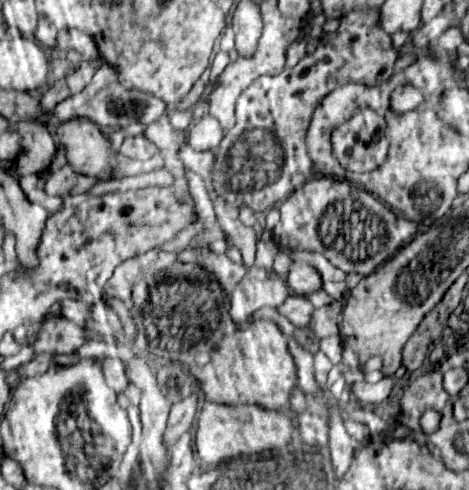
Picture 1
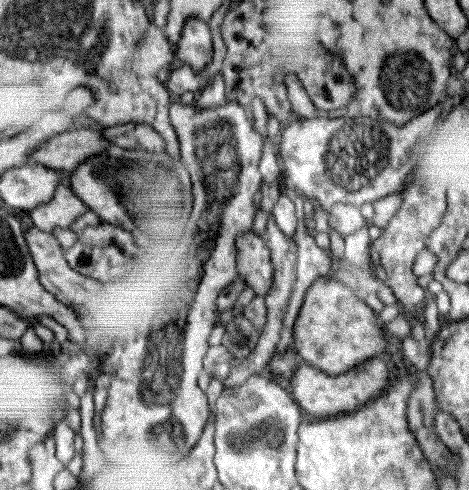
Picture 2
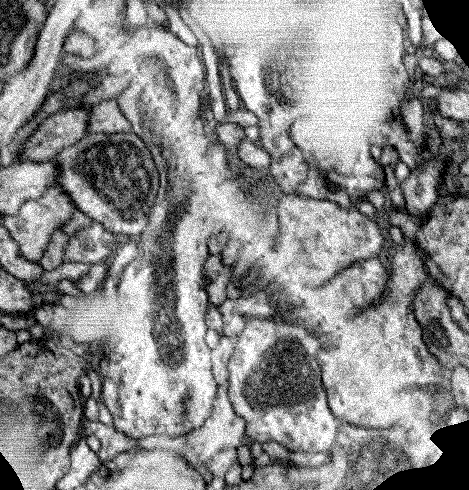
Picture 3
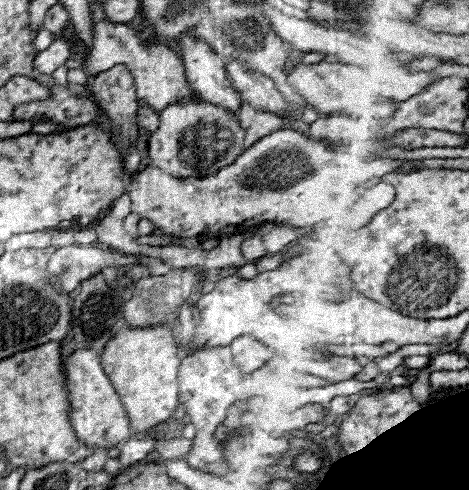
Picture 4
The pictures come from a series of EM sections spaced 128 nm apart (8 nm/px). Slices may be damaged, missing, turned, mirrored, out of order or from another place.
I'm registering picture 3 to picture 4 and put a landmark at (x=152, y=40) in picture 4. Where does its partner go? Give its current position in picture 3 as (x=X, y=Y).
(x=26, y=216)

